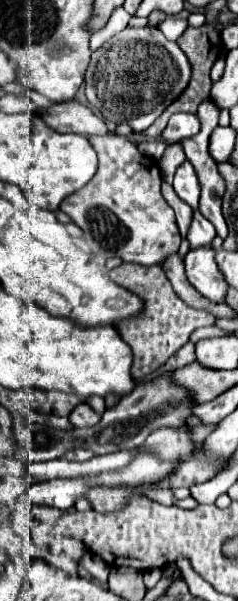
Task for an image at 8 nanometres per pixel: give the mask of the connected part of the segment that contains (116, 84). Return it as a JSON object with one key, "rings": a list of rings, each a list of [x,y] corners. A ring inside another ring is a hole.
{"rings":[[[127,27],[119,33],[119,39],[109,39],[91,53],[85,71],[85,95],[111,125],[127,123],[133,131],[141,131],[153,125],[153,121],[183,93],[189,77],[191,65],[177,43],[167,41],[155,27]]]}

